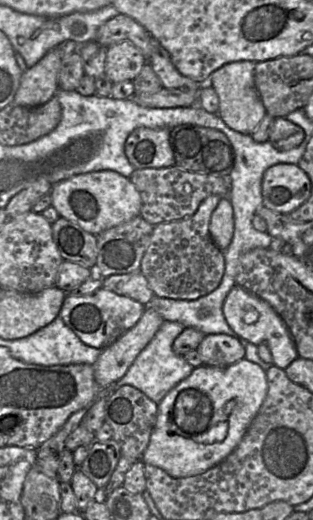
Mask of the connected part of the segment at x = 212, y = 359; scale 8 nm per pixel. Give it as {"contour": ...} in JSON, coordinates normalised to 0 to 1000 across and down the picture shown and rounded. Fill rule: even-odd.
{"contour":[[[661,642],[629,667],[649,702],[716,706],[783,687],[783,671],[748,648],[722,642]]]}

